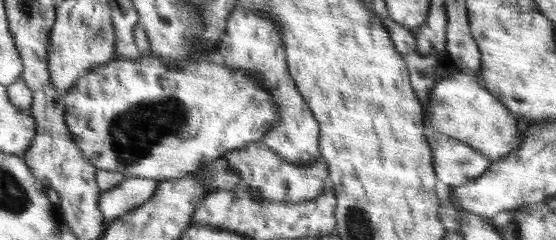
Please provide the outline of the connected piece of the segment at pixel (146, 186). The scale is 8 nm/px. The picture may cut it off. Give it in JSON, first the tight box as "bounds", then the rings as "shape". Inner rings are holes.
{"bounds":[98,177,159,222],"shape":[[[126,177],[122,183],[107,191],[101,191],[98,208],[106,222],[112,222],[124,214],[146,204],[154,196],[159,181],[142,177]]]}

